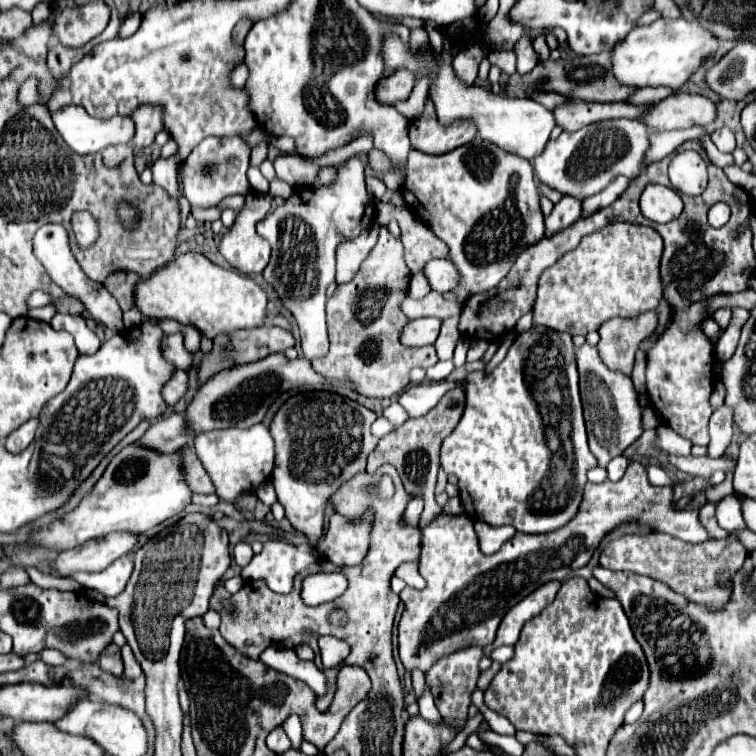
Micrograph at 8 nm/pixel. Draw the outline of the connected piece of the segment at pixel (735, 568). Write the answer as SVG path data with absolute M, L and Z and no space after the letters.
M663 532L623 534L621 538L611 540L601 552L601 564L605 568L649 574L653 580L665 582L671 590L683 594L691 602L707 606L709 610L723 610L723 606L729 602L733 576L741 570L745 558L747 550L735 538L689 544Z

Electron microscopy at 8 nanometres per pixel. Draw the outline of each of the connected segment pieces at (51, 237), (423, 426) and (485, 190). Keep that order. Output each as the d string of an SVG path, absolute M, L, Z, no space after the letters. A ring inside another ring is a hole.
M45 224L41 226L37 232L35 232L35 238L33 238L33 252L37 256L37 260L43 264L43 268L47 270L49 278L69 296L77 296L87 312L91 314L91 318L97 322L97 324L103 324L105 328L109 328L111 332L121 332L123 328L123 320L121 320L121 308L117 304L117 300L107 292L103 290L103 284L97 284L93 280L89 280L85 276L85 272L79 268L77 260L73 258L71 254L71 248L69 248L69 238L67 238L67 232L61 224Z
M459 382L425 416L409 418L397 430L383 436L379 440L379 446L369 454L367 472L375 474L381 464L393 464L401 472L401 480L405 484L405 490L413 496L423 494L423 498L427 500L427 506L431 506L431 518L435 514L439 514L441 508L437 506L435 496L433 496L435 482L437 482L437 470L439 470L437 456L439 456L439 448L441 448L443 438L447 438L447 434L451 434L451 430L455 430L455 426L459 424L459 418L463 416L463 406L465 406L465 384Z
M479 136L473 142L459 146L441 156L431 156L431 154L411 150L407 160L405 186L407 190L411 190L411 192L403 192L407 204L415 208L415 212L427 222L427 226L431 226L433 234L449 246L449 258L455 262L461 274L461 282L455 290L457 296L469 298L473 294L485 294L497 288L497 284L509 274L517 256L545 236L543 214L539 208L539 190L529 160L499 150L499 146L491 142L483 142L483 138ZM507 196L509 196L509 210L501 210L503 204L507 202ZM413 198L423 206L421 212L417 210Z

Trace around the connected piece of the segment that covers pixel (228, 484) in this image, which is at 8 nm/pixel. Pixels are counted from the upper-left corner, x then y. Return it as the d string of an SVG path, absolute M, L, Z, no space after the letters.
M255 424L249 428L227 428L201 432L195 438L195 454L203 462L207 474L211 476L217 496L233 502L243 494L251 494L263 484L275 466L275 446L271 432L265 424Z

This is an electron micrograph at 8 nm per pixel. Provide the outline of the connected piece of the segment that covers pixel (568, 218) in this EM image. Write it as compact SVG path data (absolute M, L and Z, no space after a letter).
M563 196L561 202L555 204L551 216L545 220L547 236L563 232L567 226L579 220L579 214L581 214L581 202L573 200L573 196Z

